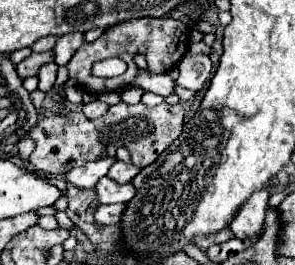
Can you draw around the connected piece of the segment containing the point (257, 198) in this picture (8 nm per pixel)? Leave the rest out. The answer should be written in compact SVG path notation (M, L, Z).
M260 189L256 193L250 195L248 201L244 201L244 205L240 205L240 209L236 211L230 229L234 231L234 235L238 239L248 239L248 237L256 237L262 231L262 223L264 223L264 215L268 209L268 189Z

